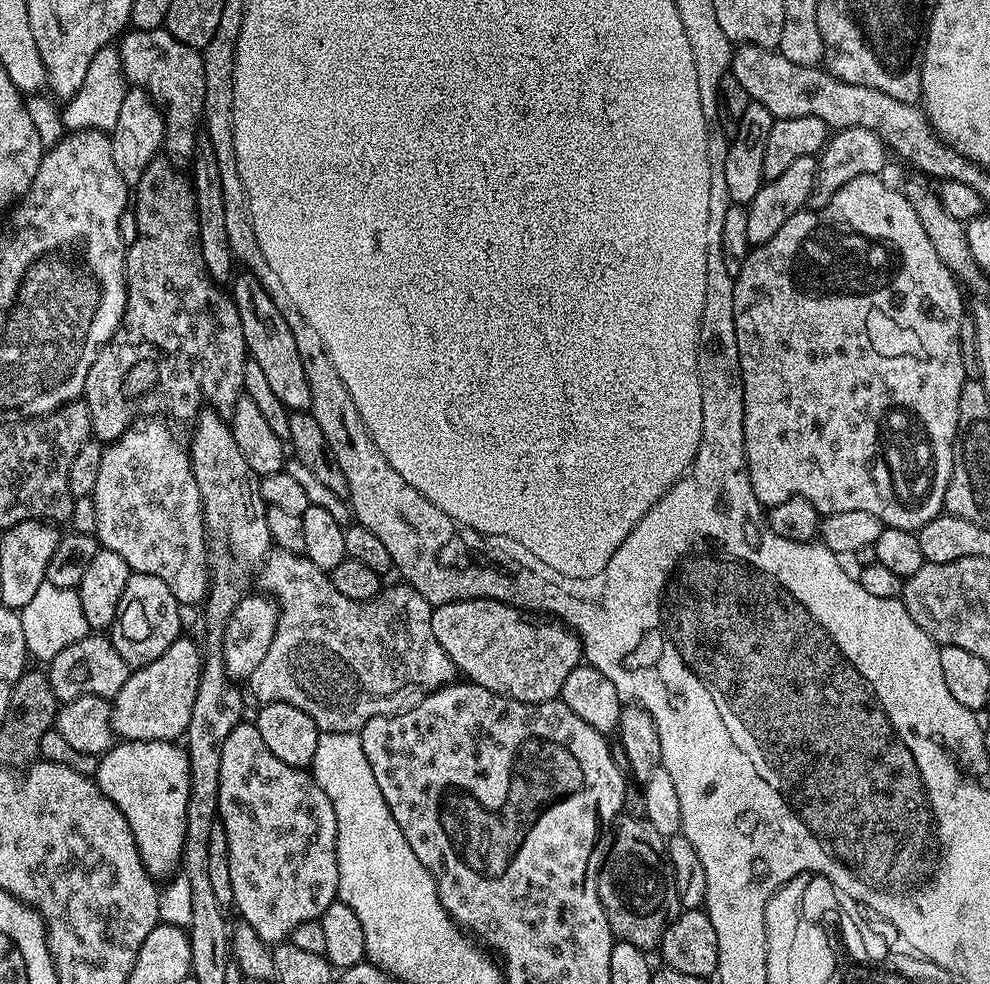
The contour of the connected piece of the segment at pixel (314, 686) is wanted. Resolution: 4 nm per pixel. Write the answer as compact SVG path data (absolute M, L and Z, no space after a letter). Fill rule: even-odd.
M273 547L263 564L260 565L259 580L259 591L275 600L276 607L280 609L278 626L274 630L274 642L270 642L270 650L266 650L258 670L254 670L254 674L249 676L246 681L246 688L249 688L247 691L249 693L252 691L260 699L261 705L270 702L286 702L290 706L298 706L298 710L306 710L306 714L310 714L310 718L314 718L314 722L320 727L321 732L359 733L360 729L366 726L366 722L370 722L370 718L396 716L399 712L410 710L414 706L418 706L418 702L422 702L422 698L426 698L434 690L445 688L447 684L453 683L457 679L456 663L452 661L450 654L446 654L446 650L442 650L438 638L434 636L432 629L433 605L428 604L426 598L422 598L422 594L418 594L418 590L414 590L409 584L397 582L397 584L390 585L389 588L388 585L381 587L380 593L369 600L351 600L346 598L346 594L338 594L338 590L334 590L332 585L331 575L323 572L318 566L314 566L314 562L310 562L307 556L278 547Z

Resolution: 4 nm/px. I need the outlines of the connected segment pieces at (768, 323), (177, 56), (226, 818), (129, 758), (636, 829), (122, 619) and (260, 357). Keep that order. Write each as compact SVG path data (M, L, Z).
M863 176L854 178L854 182L846 182L842 190L826 202L826 206L815 210L801 210L770 238L770 242L757 244L749 251L747 258L742 262L742 270L735 276L734 286L734 326L736 327L736 345L740 355L740 369L744 372L744 455L748 458L748 473L750 474L750 486L762 506L771 506L778 502L786 502L788 496L801 496L806 498L816 507L821 514L829 512L845 512L846 510L866 510L866 514L874 514L889 528L901 528L907 532L916 532L926 522L930 522L935 516L944 512L944 499L946 498L946 486L952 477L952 453L957 443L956 427L960 421L958 414L958 398L962 394L962 386L966 379L963 368L962 350L959 342L959 324L966 317L966 304L964 308L964 296L961 285L958 283L952 271L938 258L930 238L926 238L926 230L922 230L922 222L918 222L918 214L914 214L914 208L904 196L899 187L891 188L880 176Z
M165 27L125 31L118 47L125 81L133 88L151 93L163 111L163 151L173 161L187 161L196 150L196 141L205 119L206 70L203 55L197 49L186 46L186 42L178 42L178 38L168 33Z
M241 722L230 730L226 737L226 743L222 745L222 770L218 770L218 810L220 811L218 823L226 830L226 842L228 843L228 861L230 862L230 886L232 887L232 904L237 908L239 919L252 927L254 934L262 939L269 946L275 946L287 941L291 937L293 930L302 923L311 920L319 921L326 906L330 906L337 900L338 890L338 858L336 857L336 835L338 834L338 822L334 818L334 806L330 798L318 786L318 782L307 771L286 766L282 758L277 758L262 742L262 734L258 734L255 723Z
M170 740L116 742L109 752L99 757L94 779L102 794L130 822L138 854L148 873L153 878L171 877L181 867L180 855L186 838L186 802L190 798L187 751Z
M624 814L615 821L608 853L604 856L596 881L598 898L613 937L630 942L630 946L655 949L668 925L682 911L672 877L672 865L666 855L665 837L660 836L646 819L635 820Z
M133 572L126 582L120 609L110 629L114 650L122 654L129 669L135 670L154 662L154 658L162 658L162 654L170 650L172 643L181 639L181 609L182 606L174 598L170 586L166 586L162 578L154 578L154 574Z
M250 270L241 273L231 281L230 295L238 310L238 318L242 318L242 334L249 357L262 366L278 402L286 405L289 413L309 411L312 406L310 382L306 382L306 369L302 367L302 354L298 354L298 342L289 317L278 310L278 306L274 306L274 298L270 298L254 273Z

